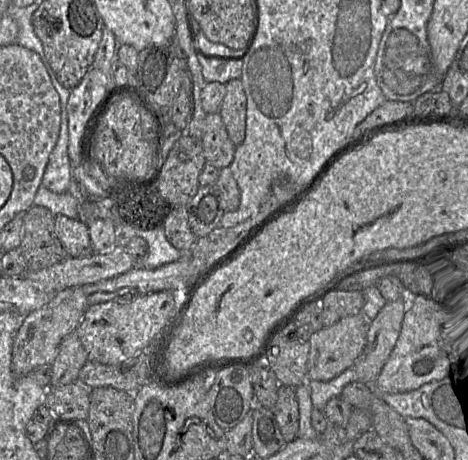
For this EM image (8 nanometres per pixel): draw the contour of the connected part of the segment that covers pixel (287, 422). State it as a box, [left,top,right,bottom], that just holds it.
[272,385,299,441]

